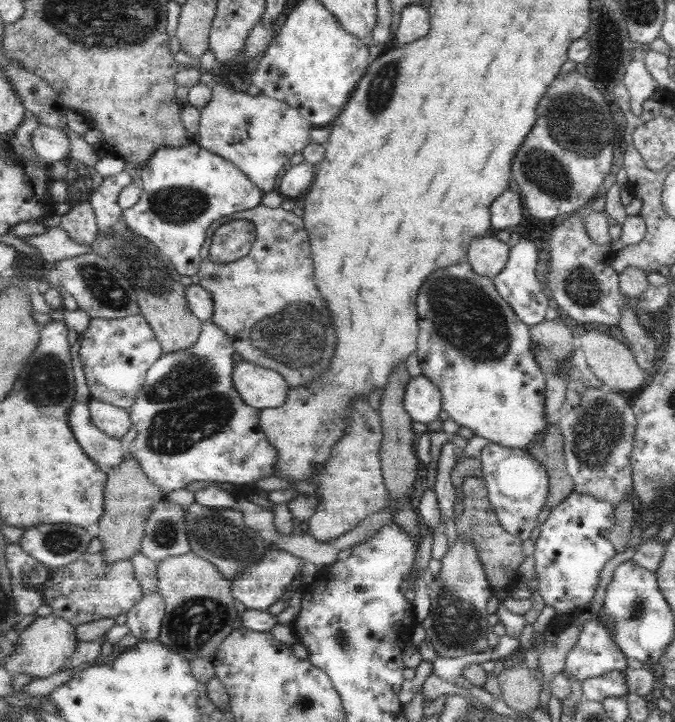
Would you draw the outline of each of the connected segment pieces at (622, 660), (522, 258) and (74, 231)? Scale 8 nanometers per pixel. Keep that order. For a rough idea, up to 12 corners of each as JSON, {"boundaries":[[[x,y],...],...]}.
{"boundaries":[[[584,620],[563,670],[574,686],[611,670],[626,656],[599,620]],[[535,246],[508,247],[492,279],[499,297],[527,326],[548,308],[535,278]],[[90,197],[61,217],[75,242],[95,242],[97,217]]]}

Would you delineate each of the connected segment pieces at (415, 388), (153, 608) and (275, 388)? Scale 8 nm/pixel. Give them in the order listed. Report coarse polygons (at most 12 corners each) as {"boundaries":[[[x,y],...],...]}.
{"boundaries":[[[422,373],[409,381],[404,404],[425,425],[444,411],[442,390]],[[145,594],[126,613],[136,640],[158,639],[165,597]],[[243,360],[232,377],[259,410],[285,406],[292,388],[280,372]]]}

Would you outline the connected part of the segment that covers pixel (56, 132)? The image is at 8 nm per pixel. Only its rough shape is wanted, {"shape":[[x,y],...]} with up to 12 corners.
{"shape":[[39,125],[35,152],[47,163],[69,156],[71,142],[60,128]]}

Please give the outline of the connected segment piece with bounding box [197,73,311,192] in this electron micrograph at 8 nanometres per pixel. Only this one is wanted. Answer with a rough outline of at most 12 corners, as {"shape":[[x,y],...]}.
{"shape":[[217,83],[198,143],[266,192],[311,144],[292,105]]}

